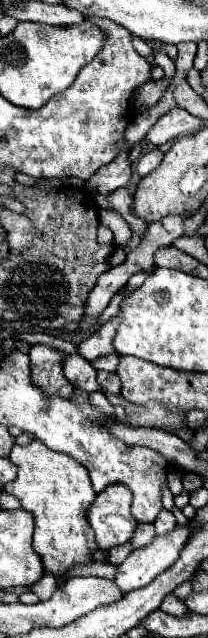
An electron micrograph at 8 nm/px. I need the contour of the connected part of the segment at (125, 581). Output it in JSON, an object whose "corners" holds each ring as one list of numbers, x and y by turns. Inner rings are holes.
{"corners":[[191,525,175,527,171,533,155,537,149,547,131,551,131,555,121,565,117,565,113,583,123,593,149,585,159,573,163,573,171,563,179,559,179,553,187,543,189,535]]}

